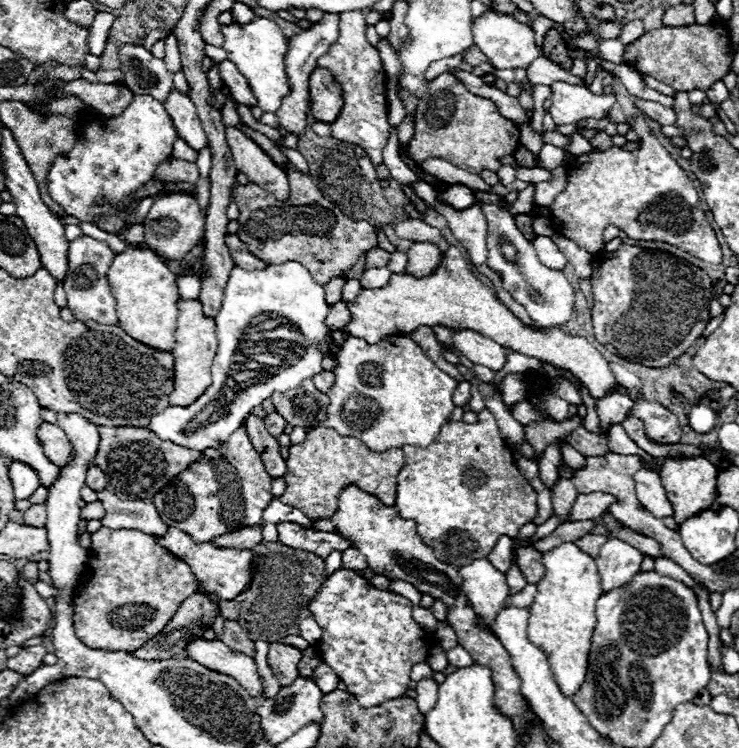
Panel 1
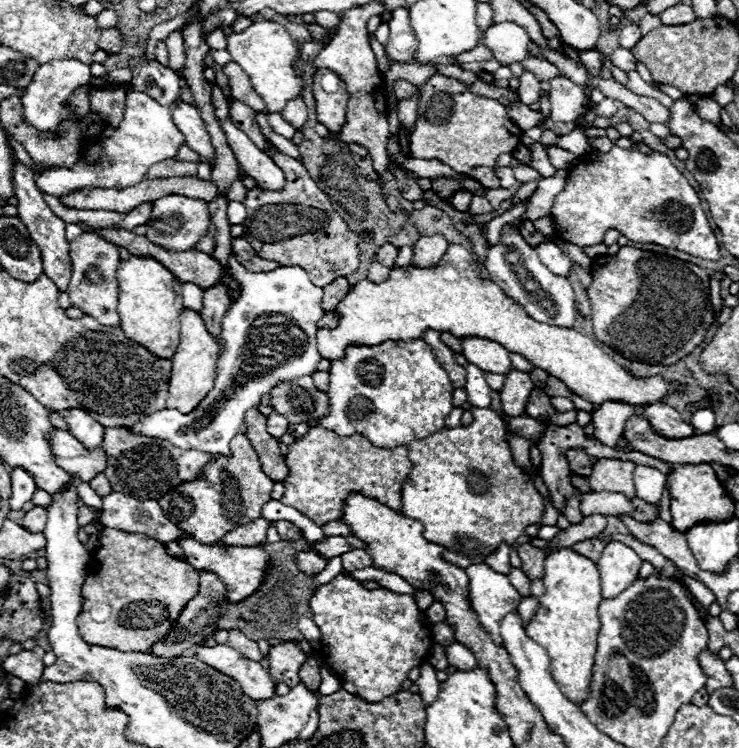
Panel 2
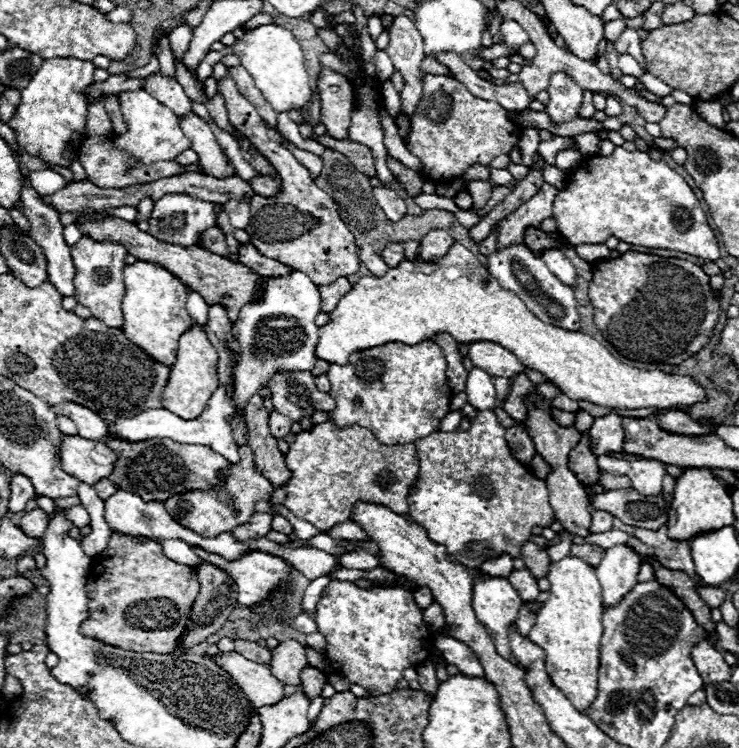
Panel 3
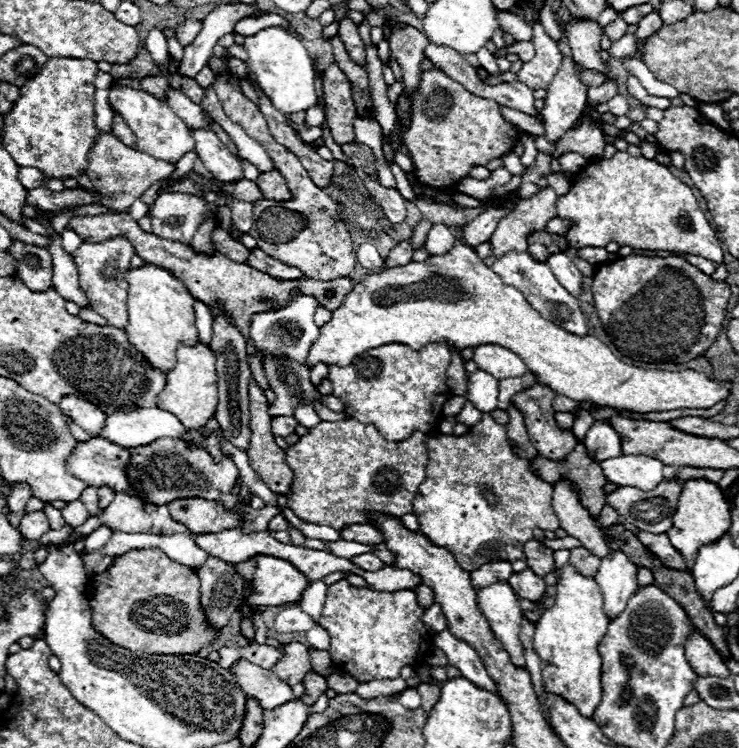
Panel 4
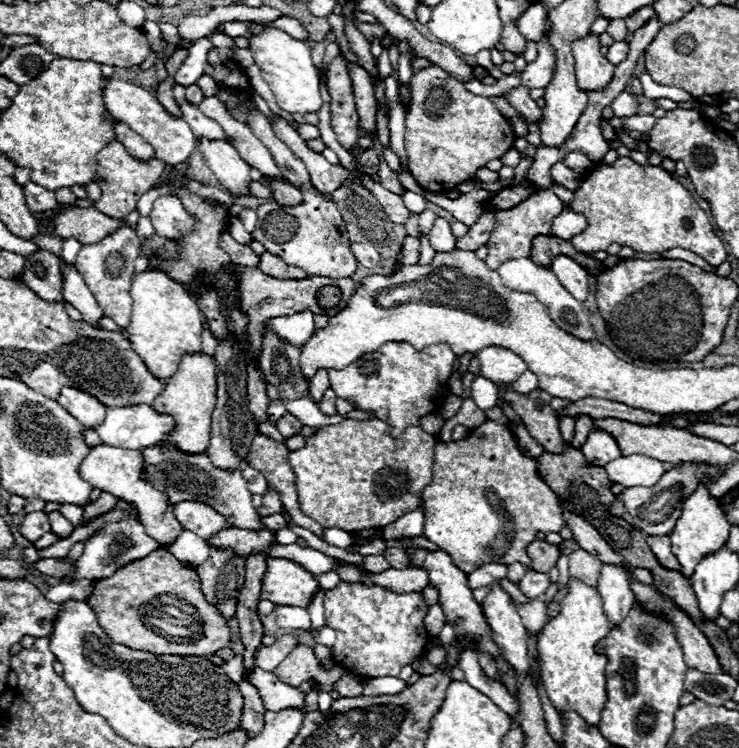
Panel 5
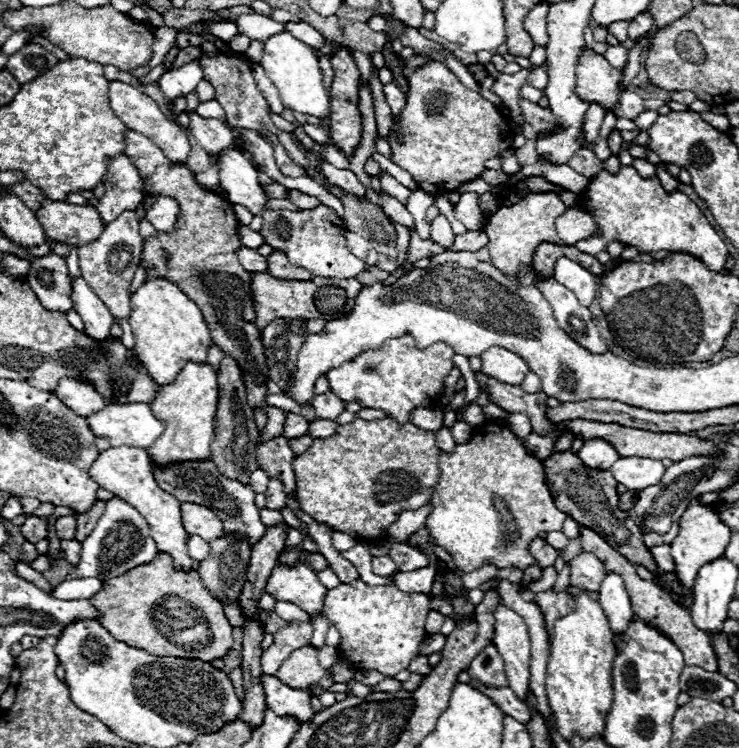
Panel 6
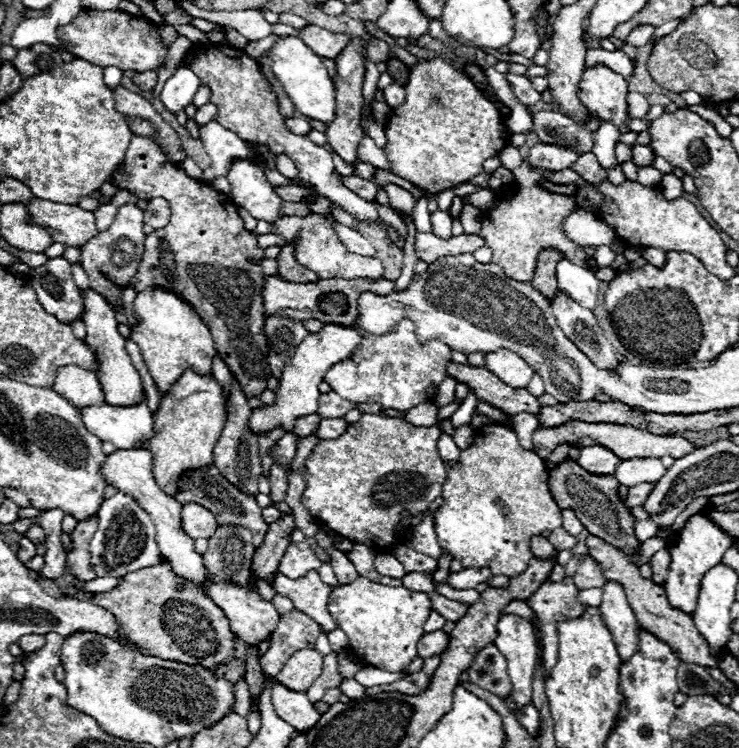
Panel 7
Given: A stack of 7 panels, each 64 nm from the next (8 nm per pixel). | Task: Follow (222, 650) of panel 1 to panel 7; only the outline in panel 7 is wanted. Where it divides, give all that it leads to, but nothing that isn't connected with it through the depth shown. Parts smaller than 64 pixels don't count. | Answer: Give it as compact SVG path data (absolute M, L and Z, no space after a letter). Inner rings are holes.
M274 682L272 686L272 706L276 708L276 714L284 722L292 724L298 732L310 730L320 718L320 714L310 704L306 692L288 690L280 682Z

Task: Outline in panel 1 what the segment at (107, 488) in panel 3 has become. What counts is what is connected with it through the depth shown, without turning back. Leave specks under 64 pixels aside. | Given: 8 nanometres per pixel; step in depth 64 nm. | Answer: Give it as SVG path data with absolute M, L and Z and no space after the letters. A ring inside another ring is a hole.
M90 466L88 468L88 474L86 474L86 486L88 488L92 488L92 490L102 490L102 488L106 488L106 476L104 476L104 472L98 468L98 466Z

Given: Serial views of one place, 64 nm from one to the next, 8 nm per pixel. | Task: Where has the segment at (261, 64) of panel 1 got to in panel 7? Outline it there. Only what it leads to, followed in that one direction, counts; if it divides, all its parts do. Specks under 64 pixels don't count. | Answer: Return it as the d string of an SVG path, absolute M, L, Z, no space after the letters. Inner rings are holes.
M284 36L280 38L272 48L268 48L272 70L280 86L284 88L286 96L292 100L298 112L302 112L308 118L320 120L320 122L332 122L334 120L334 82L330 80L322 58L312 52L300 38L296 36Z

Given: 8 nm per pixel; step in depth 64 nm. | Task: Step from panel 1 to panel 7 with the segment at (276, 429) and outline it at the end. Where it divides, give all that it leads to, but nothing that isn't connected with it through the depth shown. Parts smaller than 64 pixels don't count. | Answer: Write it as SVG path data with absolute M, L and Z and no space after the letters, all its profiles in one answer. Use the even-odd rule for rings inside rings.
M312 414L312 416L302 416L302 418L294 420L292 434L296 434L296 436L310 436L310 434L316 432L316 426L318 426L320 420L322 420L322 418L316 416L316 414Z

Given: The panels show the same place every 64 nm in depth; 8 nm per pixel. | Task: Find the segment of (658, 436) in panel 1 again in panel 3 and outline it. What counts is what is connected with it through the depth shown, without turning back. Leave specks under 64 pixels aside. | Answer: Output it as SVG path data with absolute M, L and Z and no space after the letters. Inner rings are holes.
M664 410L662 414L656 414L654 418L658 420L660 428L664 428L666 432L676 432L676 434L686 434L686 436L690 436L690 434L700 436L700 434L716 432L716 426L702 426L680 410Z

